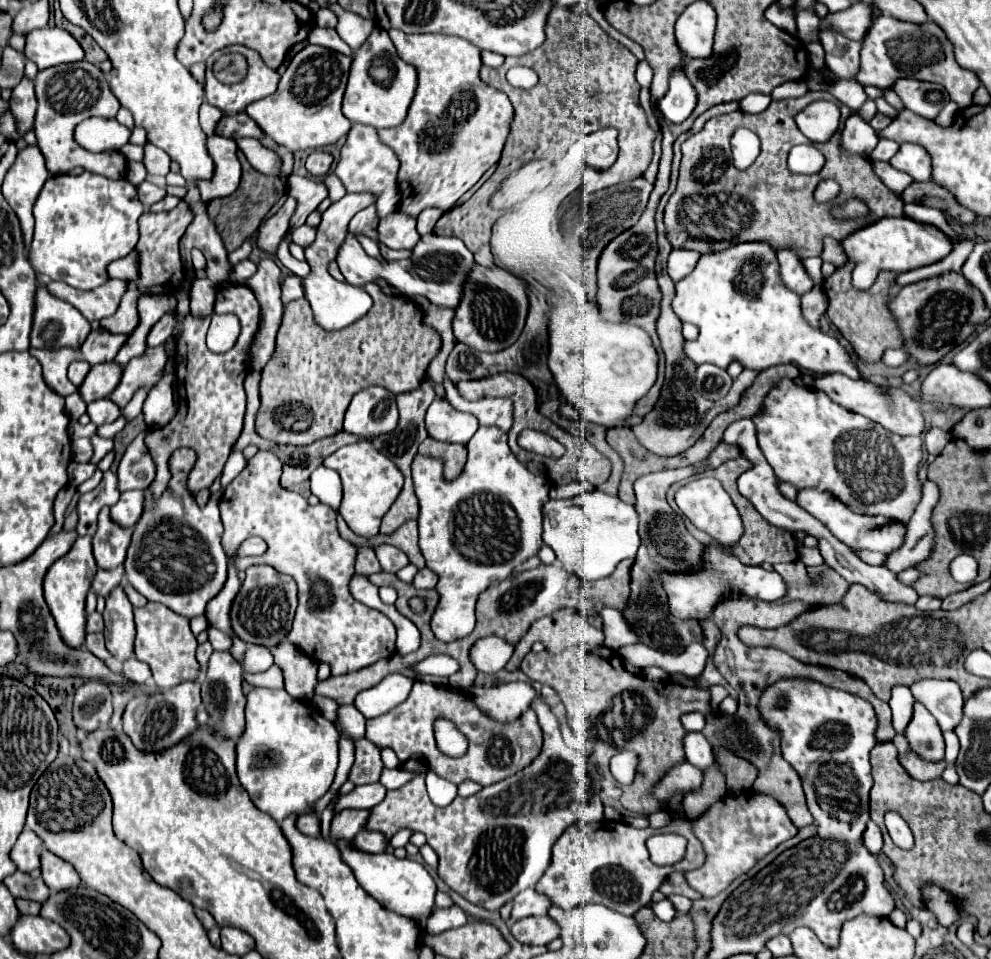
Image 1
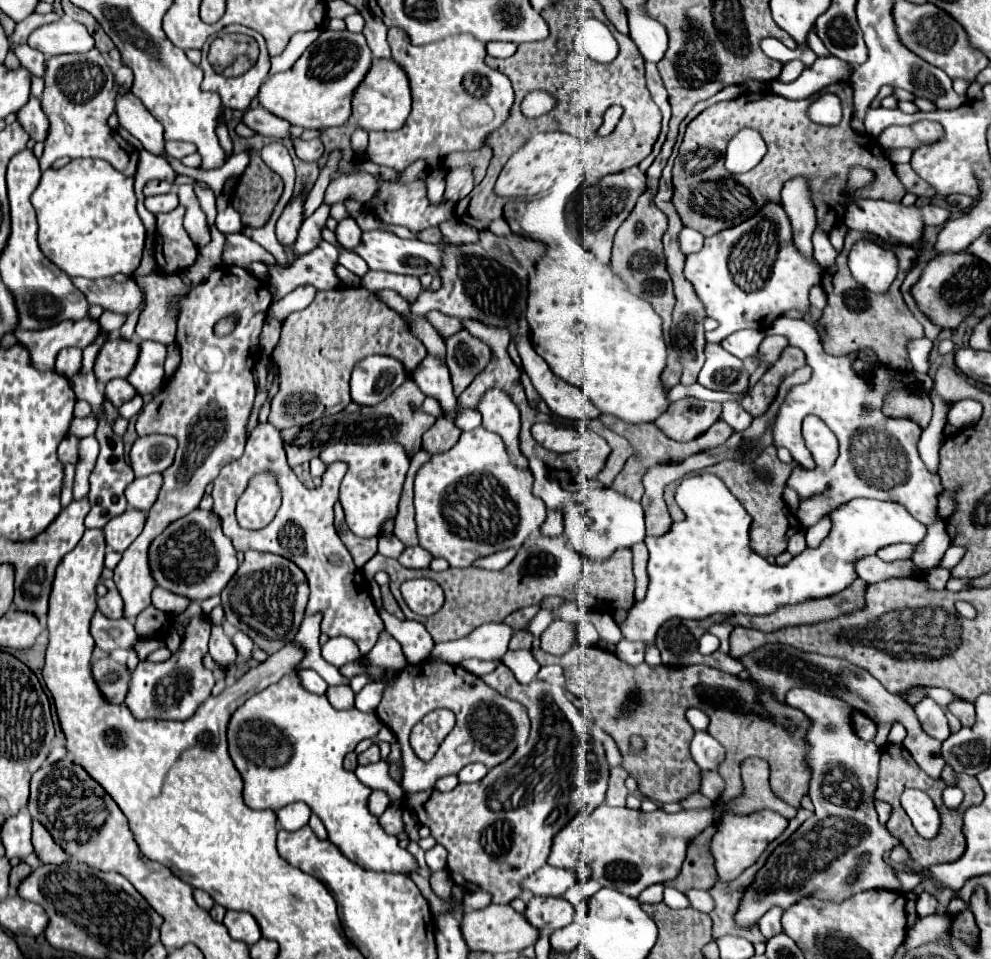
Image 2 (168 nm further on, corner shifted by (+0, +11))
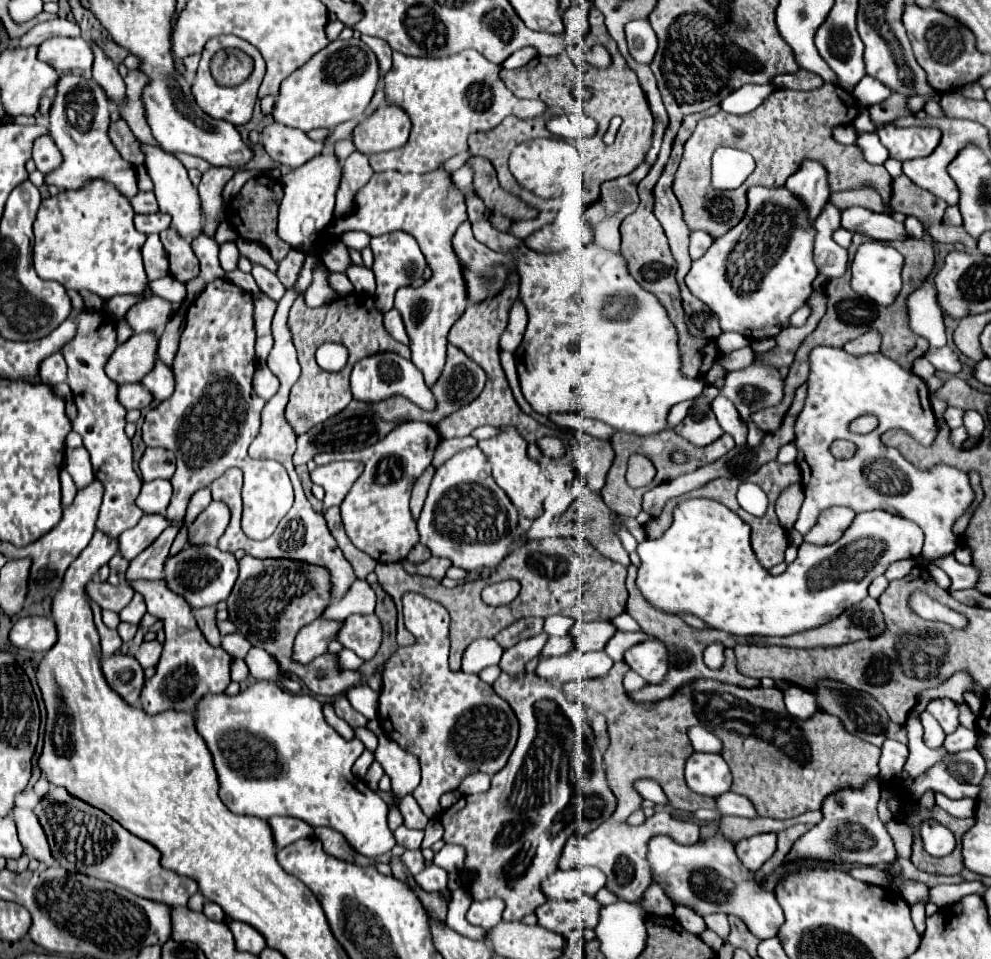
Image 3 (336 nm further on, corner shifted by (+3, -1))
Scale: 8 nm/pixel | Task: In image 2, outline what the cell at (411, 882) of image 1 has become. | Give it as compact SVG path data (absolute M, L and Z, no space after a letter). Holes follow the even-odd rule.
M296 673L284 675L284 679L280 679L272 687L266 687L264 691L252 695L244 705L240 705L232 713L228 721L226 731L228 753L244 781L242 789L244 803L252 809L278 811L288 803L302 801L324 821L328 829L328 839L336 847L340 847L340 851L350 861L372 871L388 871L388 873L418 871L414 857L406 849L400 849L398 839L394 835L388 835L380 827L378 817L368 811L368 797L372 789L366 787L352 771L344 769L346 753L350 753L352 747L356 747L362 739L376 737L380 727L384 725L380 723L380 719L376 719L376 713L364 713L358 711L356 707L334 709L326 697L306 691Z

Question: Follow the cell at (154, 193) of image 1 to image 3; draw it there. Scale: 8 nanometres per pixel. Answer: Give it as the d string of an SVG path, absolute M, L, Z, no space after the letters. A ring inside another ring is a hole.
M139 191L133 199L131 199L131 205L133 205L133 211L135 213L157 213L159 211L159 205L157 205L157 199L155 195L149 191Z

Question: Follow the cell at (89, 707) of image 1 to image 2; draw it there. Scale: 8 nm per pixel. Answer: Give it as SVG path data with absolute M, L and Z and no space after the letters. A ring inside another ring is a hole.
M104 655L92 663L92 673L110 703L124 703L130 681L130 671L126 665L114 661L110 655Z

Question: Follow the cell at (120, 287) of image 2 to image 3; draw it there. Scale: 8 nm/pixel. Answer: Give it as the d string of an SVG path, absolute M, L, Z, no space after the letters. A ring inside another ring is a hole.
M153 295L151 299L133 305L127 311L125 321L129 323L133 333L161 331L167 325L167 321L171 319L171 315L173 315L173 305L167 299Z

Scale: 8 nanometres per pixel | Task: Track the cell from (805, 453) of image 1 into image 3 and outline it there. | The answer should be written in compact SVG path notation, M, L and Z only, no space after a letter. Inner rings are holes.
M815 347L809 353L809 365L807 399L795 421L797 465L805 483L805 499L793 529L807 535L819 515L837 505L849 507L855 513L883 509L911 519L923 529L925 547L921 553L925 557L935 559L953 553L957 549L957 537L951 527L973 501L969 475L947 465L919 471L901 457L897 449L887 447L881 441L885 431L901 429L915 441L923 441L923 445L933 443L937 427L925 381L915 373L901 369L893 359L881 353L853 357L843 349ZM863 413L877 415L879 427L867 435L855 435L849 431L849 423ZM835 439L855 443L855 455L851 459L835 459L829 451Z

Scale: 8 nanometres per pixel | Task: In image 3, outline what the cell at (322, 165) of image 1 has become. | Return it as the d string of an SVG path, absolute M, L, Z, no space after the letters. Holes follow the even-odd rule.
M271 123L263 129L263 147L279 163L295 169L305 165L309 159L323 153L323 145L311 141L303 131Z

